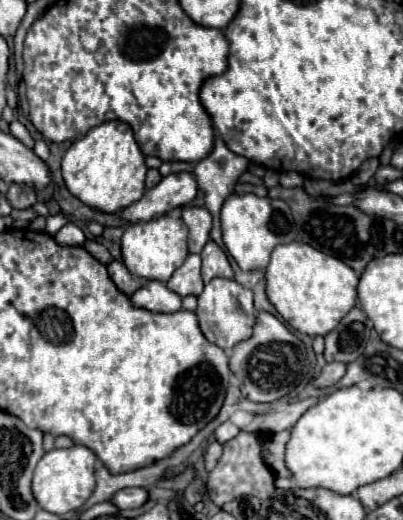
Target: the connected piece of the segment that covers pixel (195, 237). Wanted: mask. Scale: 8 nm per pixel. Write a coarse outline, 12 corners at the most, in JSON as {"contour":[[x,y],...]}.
{"contour":[[185,206],[181,218],[189,228],[189,252],[201,252],[209,240],[211,214]]}

